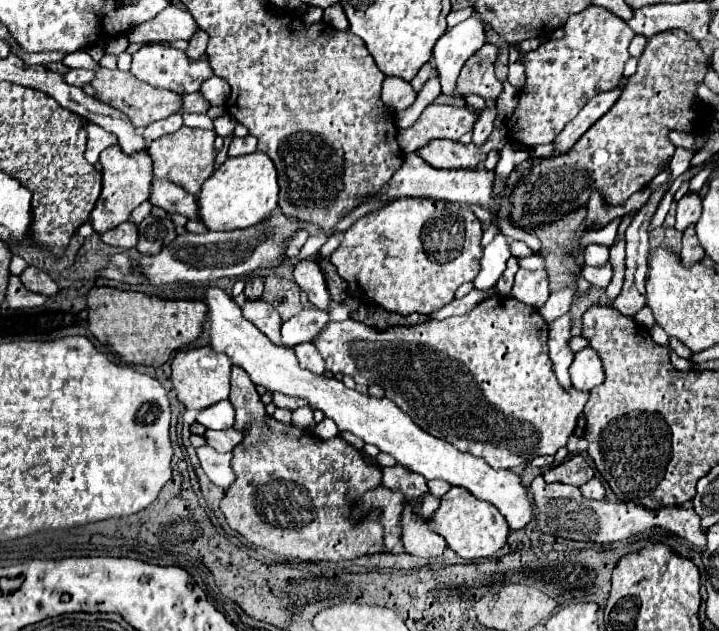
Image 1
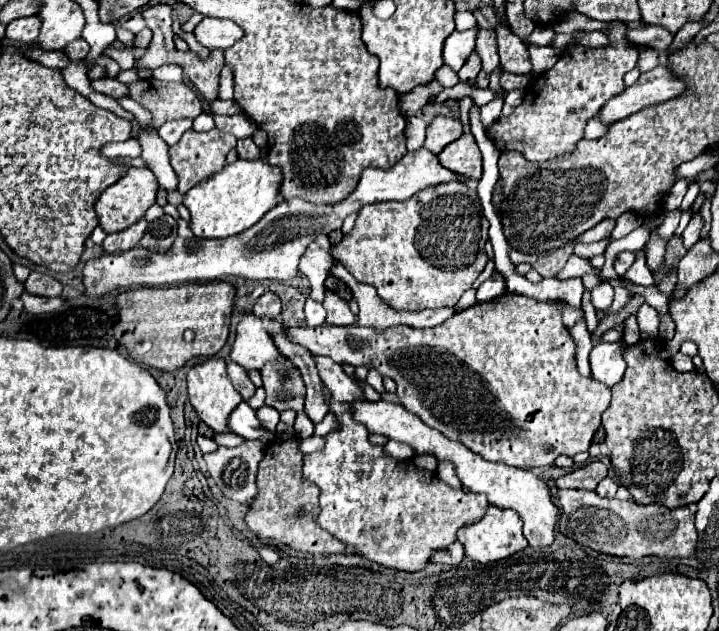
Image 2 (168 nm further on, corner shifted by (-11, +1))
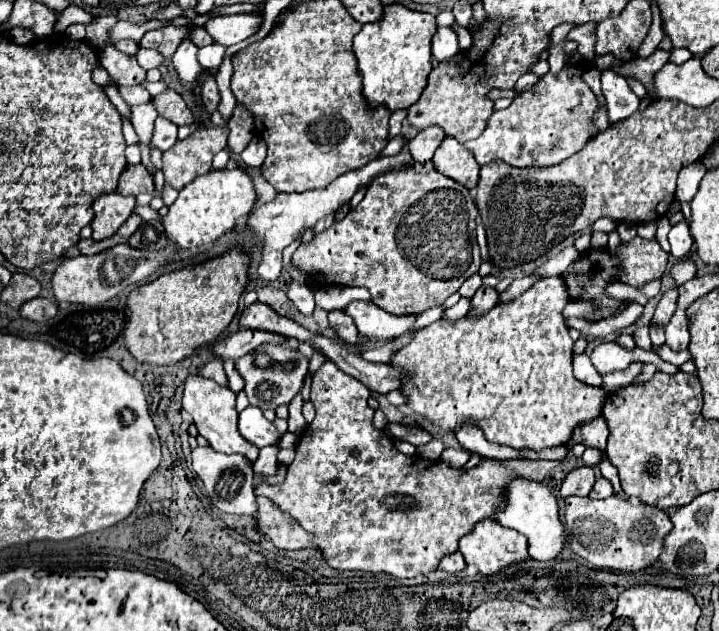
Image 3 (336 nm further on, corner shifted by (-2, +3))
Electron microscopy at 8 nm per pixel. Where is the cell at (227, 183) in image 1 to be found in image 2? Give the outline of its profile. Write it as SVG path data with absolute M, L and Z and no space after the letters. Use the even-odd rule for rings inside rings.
M237 160L227 164L215 176L199 182L185 194L191 220L189 228L197 238L227 238L257 224L275 204L279 196L279 168L271 168L263 160Z

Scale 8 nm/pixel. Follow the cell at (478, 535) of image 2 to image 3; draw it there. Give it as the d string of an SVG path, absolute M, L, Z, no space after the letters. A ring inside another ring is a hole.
M484 518L482 522L478 522L472 530L472 534L464 534L460 538L460 552L464 554L464 560L468 564L476 564L480 568L480 574L490 576L496 574L500 568L506 568L514 562L522 562L528 558L528 542L522 534L518 534L516 530L504 528L498 522Z

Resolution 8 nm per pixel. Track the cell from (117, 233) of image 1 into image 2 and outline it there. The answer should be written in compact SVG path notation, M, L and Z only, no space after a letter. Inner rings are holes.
M139 220L135 226L129 226L127 230L121 230L119 234L109 234L101 248L107 252L107 254L117 254L117 252L127 252L131 248L137 246L137 242L141 240L143 232L147 230L147 220Z

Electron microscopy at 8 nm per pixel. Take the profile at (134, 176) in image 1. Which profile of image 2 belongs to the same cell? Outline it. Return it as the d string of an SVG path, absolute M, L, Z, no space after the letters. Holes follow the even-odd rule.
M131 168L127 170L127 174L117 180L113 186L109 186L97 200L95 210L99 216L99 226L107 232L121 232L125 228L129 228L131 224L135 224L137 220L141 220L147 212L149 206L155 204L155 194L157 194L159 184L155 184L155 176L151 176L149 168Z

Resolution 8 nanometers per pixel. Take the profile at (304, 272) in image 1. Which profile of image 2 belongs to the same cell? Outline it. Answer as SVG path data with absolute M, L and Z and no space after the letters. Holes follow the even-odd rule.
M325 292L323 306L327 310L327 324L331 326L353 326L357 324L357 316L349 310L349 304L341 300L335 292Z

